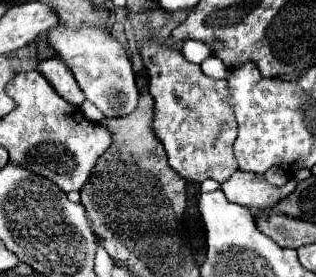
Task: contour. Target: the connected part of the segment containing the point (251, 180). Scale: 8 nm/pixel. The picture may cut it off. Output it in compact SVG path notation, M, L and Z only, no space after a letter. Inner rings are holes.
M235 171L225 183L221 183L223 193L237 205L249 207L249 209L265 209L267 205L275 205L281 199L285 199L289 193L293 193L297 187L295 179L289 179L287 185L275 187L269 185L263 175L247 173L247 171Z

